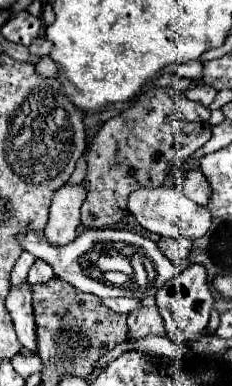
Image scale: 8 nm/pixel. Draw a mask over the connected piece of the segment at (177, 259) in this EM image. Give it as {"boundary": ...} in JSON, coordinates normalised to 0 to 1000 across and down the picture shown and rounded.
{"boundary":[[[694,614],[677,624],[677,635],[763,692],[789,692],[789,676],[806,676],[806,661],[823,645],[823,619],[806,619],[806,614],[763,614],[763,619]]]}

